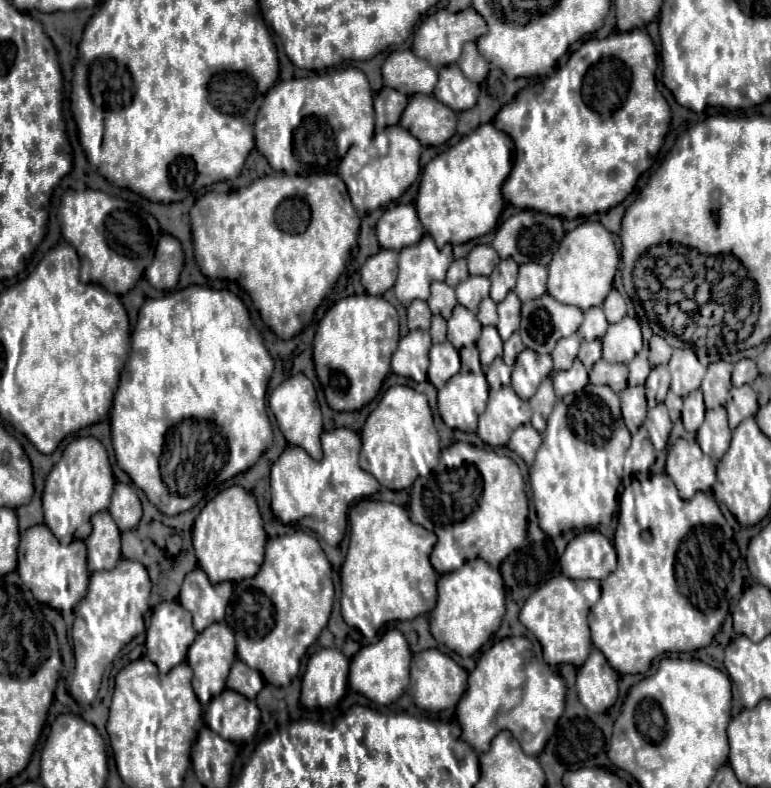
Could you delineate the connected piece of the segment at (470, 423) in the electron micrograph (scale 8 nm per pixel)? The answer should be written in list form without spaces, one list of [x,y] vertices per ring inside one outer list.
[[[457,374],[453,376],[441,390],[439,390],[439,414],[443,422],[453,430],[463,432],[475,432],[477,430],[477,418],[485,410],[487,404],[489,386],[485,380],[485,374]]]

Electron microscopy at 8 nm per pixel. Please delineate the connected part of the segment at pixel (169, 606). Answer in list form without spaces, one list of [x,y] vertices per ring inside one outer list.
[[[161,602],[151,616],[147,628],[147,658],[167,674],[173,666],[185,660],[189,644],[193,644],[197,632],[191,624],[189,612],[177,602]]]

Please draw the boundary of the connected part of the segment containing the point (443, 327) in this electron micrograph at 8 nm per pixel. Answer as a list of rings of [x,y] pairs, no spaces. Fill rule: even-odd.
[[[433,316],[433,320],[431,320],[431,338],[433,338],[433,342],[437,344],[437,342],[445,342],[445,334],[447,334],[447,324],[445,324],[445,320],[441,318],[441,316]]]

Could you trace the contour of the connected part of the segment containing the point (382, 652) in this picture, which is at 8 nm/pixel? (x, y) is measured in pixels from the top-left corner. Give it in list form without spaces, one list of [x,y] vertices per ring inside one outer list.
[[[389,630],[377,644],[369,644],[350,661],[348,684],[351,690],[363,694],[375,704],[391,704],[401,698],[409,684],[411,650],[399,630]]]

